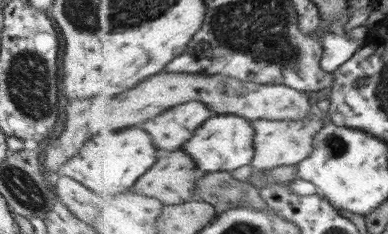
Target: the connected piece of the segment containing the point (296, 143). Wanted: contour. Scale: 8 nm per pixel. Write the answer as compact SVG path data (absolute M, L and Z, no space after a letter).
M313 108L313 115L305 121L280 121L257 119L253 121L254 160L251 167L255 170L273 170L281 166L297 166L303 163L314 152L314 138L323 130L323 120L320 109Z

